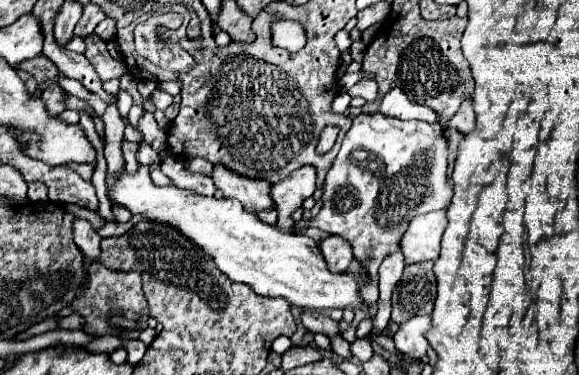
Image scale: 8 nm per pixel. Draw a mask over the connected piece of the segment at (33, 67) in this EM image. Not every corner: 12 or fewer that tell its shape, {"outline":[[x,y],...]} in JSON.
{"outline":[[42,54],[20,62],[16,70],[32,74],[36,82],[58,76],[56,66]]}

